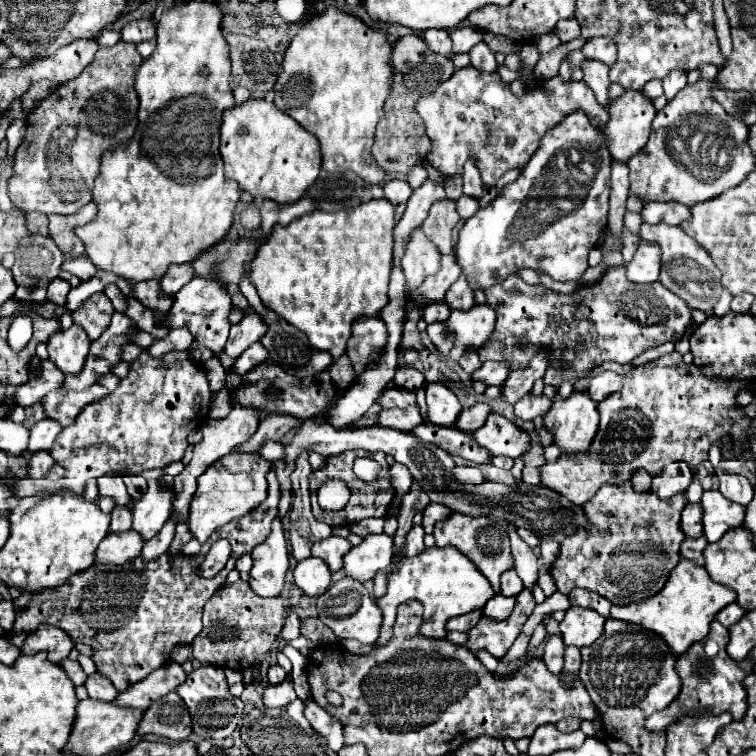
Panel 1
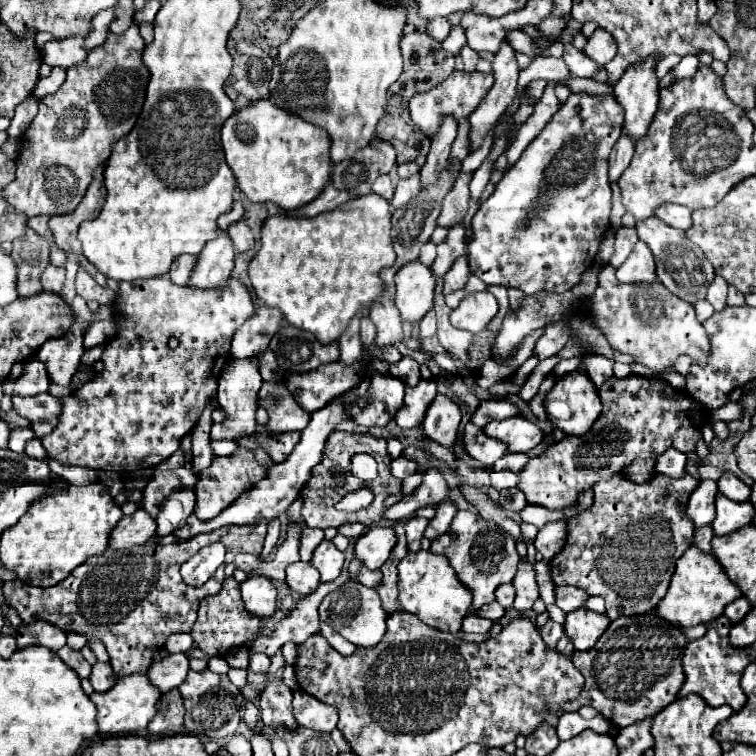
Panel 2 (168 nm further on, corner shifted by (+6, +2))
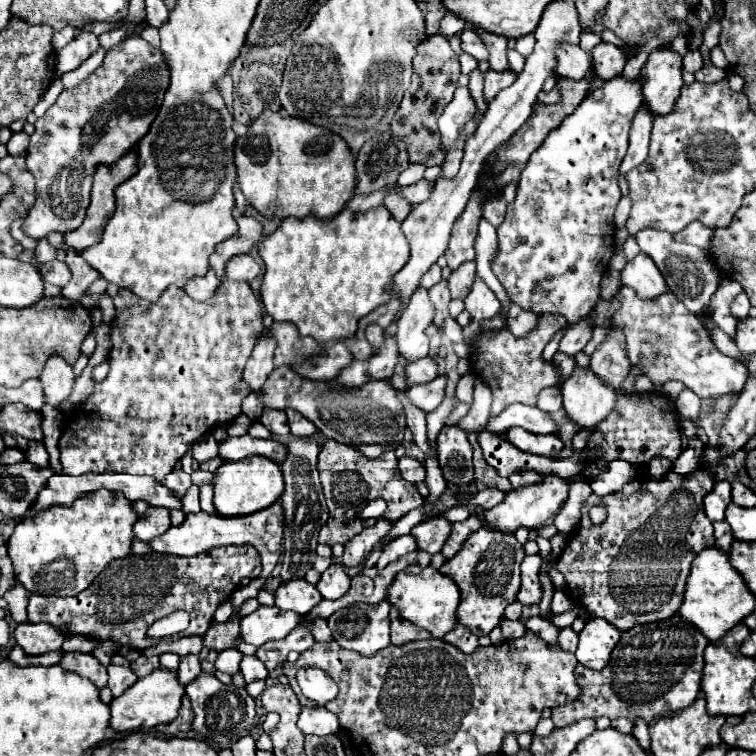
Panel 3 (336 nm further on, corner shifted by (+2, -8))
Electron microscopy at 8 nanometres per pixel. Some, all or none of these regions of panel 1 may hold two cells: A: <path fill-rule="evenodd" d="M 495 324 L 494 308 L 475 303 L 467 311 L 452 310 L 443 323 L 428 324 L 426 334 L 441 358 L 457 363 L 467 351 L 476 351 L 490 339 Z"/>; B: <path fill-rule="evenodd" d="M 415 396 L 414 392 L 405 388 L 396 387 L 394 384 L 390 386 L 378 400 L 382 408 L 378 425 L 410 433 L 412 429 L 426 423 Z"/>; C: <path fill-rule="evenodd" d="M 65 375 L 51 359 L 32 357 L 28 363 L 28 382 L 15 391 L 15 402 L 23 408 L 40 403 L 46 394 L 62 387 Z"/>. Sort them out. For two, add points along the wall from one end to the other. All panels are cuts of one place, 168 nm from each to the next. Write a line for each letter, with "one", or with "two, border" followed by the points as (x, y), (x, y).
A: one
B: two, border (415, 403), (401, 408), (382, 409)
C: one

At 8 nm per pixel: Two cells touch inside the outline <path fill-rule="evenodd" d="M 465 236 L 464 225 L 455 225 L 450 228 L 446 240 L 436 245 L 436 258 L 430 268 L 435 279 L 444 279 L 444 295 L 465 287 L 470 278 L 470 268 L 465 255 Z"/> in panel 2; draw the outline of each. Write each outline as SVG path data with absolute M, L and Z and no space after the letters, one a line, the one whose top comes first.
M455 225L450 228L446 240L436 245L436 258L430 266L436 278L444 279L453 263L466 253L466 228L464 225Z
M466 255L457 258L457 261L451 266L449 273L445 274L443 284L444 295L452 294L467 284L470 278L470 268Z

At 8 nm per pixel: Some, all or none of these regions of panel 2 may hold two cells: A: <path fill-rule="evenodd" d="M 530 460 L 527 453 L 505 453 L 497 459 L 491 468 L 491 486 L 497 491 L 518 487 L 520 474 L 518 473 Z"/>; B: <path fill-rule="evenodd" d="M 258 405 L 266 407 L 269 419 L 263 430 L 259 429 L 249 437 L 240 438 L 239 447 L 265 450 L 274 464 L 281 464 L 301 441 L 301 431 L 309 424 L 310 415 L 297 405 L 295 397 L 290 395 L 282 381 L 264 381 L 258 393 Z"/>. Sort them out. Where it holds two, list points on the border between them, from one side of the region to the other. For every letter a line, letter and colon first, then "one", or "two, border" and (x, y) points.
A: two, border (491, 469), (511, 469), (517, 473)
B: two, border (263, 430), (265, 429), (273, 433), (286, 430), (300, 431)

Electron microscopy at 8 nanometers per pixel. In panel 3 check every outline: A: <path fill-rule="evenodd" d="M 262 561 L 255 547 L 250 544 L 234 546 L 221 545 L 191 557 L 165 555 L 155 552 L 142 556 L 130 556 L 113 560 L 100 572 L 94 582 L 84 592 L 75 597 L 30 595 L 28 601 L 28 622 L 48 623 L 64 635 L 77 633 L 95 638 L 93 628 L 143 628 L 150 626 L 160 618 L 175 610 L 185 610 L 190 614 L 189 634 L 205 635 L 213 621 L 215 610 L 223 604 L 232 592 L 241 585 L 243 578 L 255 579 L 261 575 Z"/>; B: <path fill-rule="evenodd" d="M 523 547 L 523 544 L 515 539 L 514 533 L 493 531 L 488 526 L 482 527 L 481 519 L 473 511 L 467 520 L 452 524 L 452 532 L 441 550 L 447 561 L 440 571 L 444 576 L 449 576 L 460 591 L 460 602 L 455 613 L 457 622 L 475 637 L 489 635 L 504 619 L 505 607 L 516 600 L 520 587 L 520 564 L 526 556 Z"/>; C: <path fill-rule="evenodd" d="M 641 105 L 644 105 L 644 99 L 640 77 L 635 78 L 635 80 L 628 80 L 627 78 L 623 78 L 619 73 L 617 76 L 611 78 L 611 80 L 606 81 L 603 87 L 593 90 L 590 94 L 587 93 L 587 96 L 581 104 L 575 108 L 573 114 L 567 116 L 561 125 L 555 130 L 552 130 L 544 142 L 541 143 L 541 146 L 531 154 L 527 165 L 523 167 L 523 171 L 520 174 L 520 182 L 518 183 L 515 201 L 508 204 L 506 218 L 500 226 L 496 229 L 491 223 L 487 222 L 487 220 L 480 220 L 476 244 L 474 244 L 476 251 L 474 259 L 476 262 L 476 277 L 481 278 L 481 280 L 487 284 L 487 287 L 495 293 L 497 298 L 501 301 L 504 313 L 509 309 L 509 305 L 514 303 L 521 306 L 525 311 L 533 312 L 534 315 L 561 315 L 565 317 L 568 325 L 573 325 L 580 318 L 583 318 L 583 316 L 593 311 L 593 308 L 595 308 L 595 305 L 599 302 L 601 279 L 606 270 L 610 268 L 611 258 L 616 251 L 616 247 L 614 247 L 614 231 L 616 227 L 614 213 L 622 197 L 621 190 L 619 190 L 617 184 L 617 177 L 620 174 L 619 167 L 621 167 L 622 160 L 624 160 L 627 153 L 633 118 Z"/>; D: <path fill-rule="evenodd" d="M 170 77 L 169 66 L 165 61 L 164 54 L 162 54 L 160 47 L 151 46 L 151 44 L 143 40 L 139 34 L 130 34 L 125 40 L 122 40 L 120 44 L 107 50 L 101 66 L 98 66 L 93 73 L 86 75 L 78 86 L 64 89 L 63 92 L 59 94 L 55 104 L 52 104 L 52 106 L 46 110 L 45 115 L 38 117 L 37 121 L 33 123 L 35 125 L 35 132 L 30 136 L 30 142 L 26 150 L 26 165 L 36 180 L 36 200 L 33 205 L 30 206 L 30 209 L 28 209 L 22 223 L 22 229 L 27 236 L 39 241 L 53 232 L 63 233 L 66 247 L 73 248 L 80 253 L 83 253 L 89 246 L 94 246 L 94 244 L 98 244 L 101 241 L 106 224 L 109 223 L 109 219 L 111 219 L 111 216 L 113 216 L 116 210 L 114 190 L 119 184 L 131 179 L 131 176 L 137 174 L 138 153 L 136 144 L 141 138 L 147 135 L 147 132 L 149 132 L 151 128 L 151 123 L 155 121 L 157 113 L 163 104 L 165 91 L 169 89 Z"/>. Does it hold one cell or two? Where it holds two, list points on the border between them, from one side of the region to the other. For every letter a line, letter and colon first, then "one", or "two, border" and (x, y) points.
A: one
B: two, border (481, 527), (463, 543), (447, 559)
C: two, border (496, 229), (497, 246), (499, 248), (492, 258), (492, 272), (512, 302)
D: two, border (135, 147), (115, 162), (102, 163), (94, 171), (89, 203), (80, 226), (63, 234)

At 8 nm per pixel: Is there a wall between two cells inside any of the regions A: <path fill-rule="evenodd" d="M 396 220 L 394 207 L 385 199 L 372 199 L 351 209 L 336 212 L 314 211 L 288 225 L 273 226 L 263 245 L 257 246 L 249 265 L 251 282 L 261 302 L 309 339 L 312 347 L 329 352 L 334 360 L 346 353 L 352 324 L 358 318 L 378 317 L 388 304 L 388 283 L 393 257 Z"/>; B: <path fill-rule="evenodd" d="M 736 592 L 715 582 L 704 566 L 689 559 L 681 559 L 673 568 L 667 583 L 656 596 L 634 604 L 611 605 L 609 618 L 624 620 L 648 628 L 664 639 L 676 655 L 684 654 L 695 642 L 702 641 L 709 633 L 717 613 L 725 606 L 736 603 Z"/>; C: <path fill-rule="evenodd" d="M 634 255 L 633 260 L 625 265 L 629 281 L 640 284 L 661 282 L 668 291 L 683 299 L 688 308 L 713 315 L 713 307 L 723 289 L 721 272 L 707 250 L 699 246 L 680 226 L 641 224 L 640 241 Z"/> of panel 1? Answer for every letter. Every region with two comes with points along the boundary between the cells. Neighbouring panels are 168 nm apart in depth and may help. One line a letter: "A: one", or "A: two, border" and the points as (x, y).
A: one
B: one
C: two, border (640, 239), (653, 241), (659, 248), (660, 268), (658, 280)

